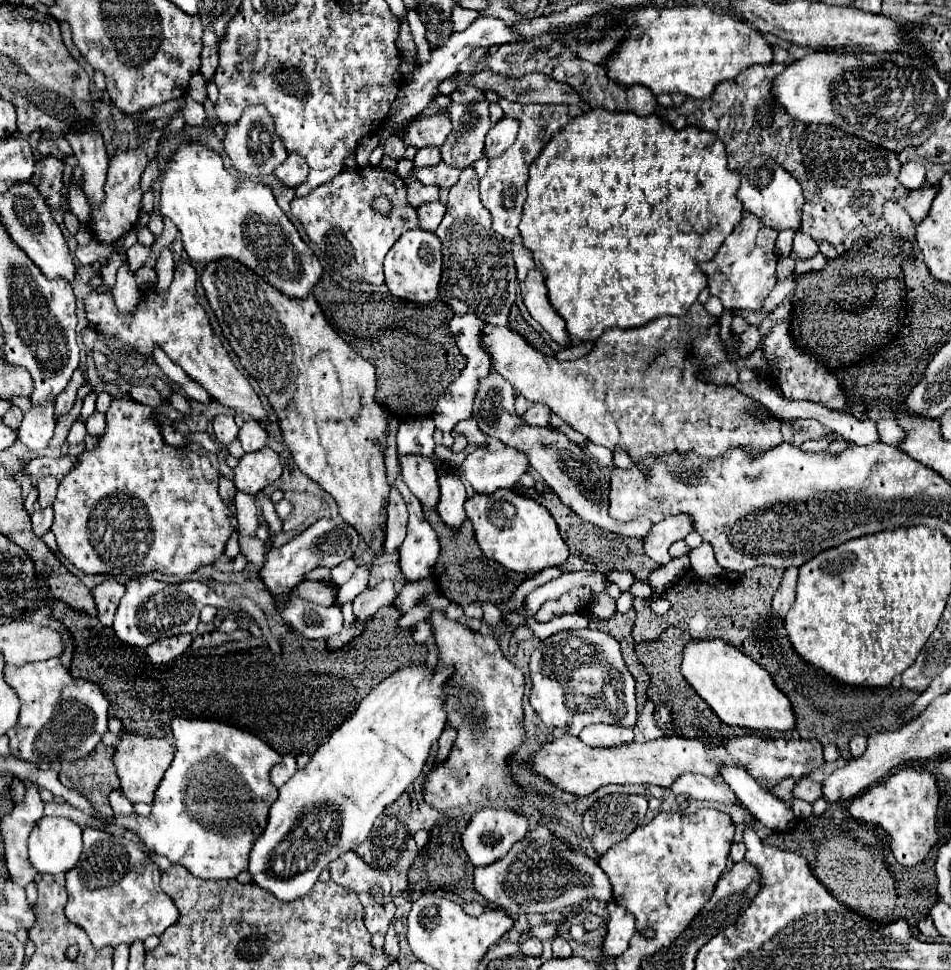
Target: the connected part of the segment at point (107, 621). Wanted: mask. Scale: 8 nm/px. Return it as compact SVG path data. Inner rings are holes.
M108 579L108 581L100 583L92 591L94 601L96 601L96 609L98 609L98 619L102 621L102 625L106 625L106 627L112 625L116 607L118 607L120 599L124 597L124 591L126 591L126 587L118 581L114 581L114 579Z

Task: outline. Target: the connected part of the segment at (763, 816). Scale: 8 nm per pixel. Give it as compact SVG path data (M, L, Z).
M722 763L718 773L762 825L772 831L790 829L790 825L794 823L794 813L790 805L774 797L772 793L766 793L766 789L760 787L744 767Z

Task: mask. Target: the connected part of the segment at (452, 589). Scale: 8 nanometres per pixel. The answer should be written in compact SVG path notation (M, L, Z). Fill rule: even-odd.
M424 507L424 519L434 527L440 541L440 555L434 565L434 579L438 583L438 591L450 601L456 601L458 605L480 603L480 601L500 603L506 601L514 593L514 589L522 583L524 575L512 573L502 565L498 565L496 561L490 561L488 557L482 555L482 551L474 541L474 531L468 519L458 529L454 529L450 525L444 525L436 509L426 509L426 507Z

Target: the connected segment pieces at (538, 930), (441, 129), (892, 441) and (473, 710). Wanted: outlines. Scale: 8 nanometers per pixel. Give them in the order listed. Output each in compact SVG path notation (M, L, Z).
M544 923L544 925L536 925L534 929L530 929L528 933L524 933L522 935L522 939L520 941L524 941L526 937L538 937L540 941L544 941L544 939L550 939L550 937L554 937L556 935L556 923Z
M438 95L424 111L422 117L414 123L408 125L408 129L404 131L404 141L406 145L414 145L418 149L426 147L426 145L436 145L440 147L448 135L452 133L452 125L450 119L444 113L438 113L438 109L442 109L442 105L450 105L452 101L444 95Z
M886 419L886 421L878 421L876 423L876 429L878 429L878 435L880 435L880 441L886 443L886 445L898 445L902 443L902 429L900 425L894 421L894 419Z
M434 611L428 619L440 649L440 665L454 665L454 677L446 683L448 725L458 731L450 757L426 775L424 799L438 811L450 807L484 803L488 799L510 799L518 795L508 773L508 755L520 747L524 739L524 673L516 669L500 651L494 637L470 631L458 621L450 621L442 611Z

